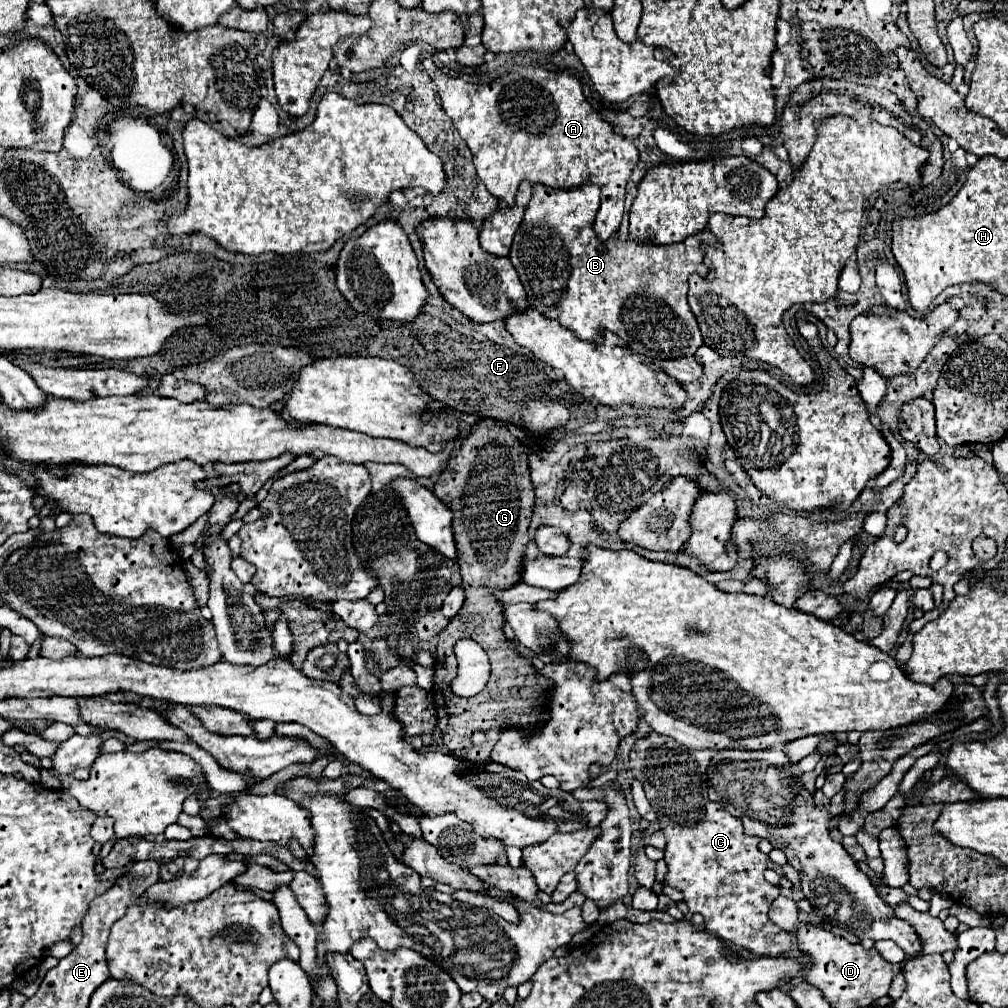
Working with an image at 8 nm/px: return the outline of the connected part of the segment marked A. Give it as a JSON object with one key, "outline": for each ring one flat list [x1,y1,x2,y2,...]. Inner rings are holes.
{"outline":[[423,59,423,65,437,85,443,109,453,119,455,129,471,149,477,175,485,183,489,193,493,193,501,203,513,205,517,187,523,179,531,181,533,185,543,183,557,189,571,189,579,183,595,183,601,187,601,207,597,211,599,239,607,241,619,229,623,219,625,185,639,161,639,151,631,139,617,135,613,131,613,125,591,107,591,103,583,95,581,83,569,71,547,71,535,65,515,65,493,83,477,85,459,77,445,75,435,67,431,59]]}

